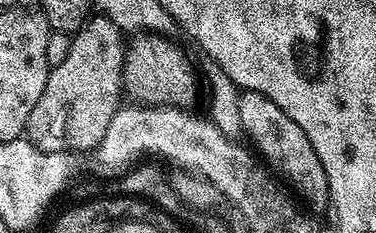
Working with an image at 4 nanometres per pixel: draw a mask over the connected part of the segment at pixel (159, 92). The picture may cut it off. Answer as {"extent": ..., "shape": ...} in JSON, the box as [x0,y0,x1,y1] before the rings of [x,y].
{"extent":[123,33,201,109],"shape":[[[139,33],[135,39],[126,44],[123,56],[123,89],[128,100],[139,105],[153,107],[181,107],[184,109],[194,108],[195,98],[201,91],[201,79],[195,76],[195,67],[187,60],[187,55],[179,47],[174,47],[167,37],[160,37],[155,33]]]}

